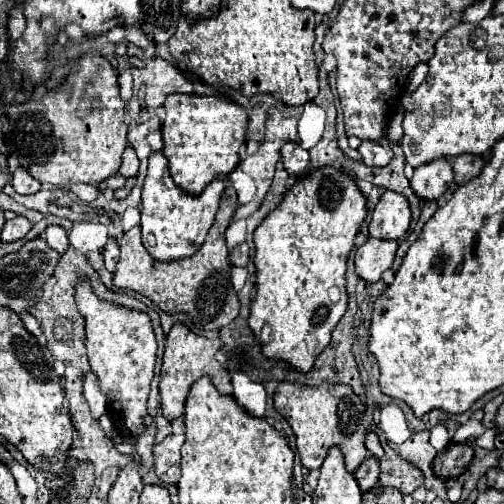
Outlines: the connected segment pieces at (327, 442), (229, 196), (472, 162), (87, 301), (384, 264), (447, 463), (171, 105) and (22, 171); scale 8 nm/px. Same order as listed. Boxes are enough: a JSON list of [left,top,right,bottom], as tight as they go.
[[275,381,367,473],[113,187,239,329],[451,153,485,185],[75,277,157,447],[355,239,397,283],[433,443,473,479],[163,93,247,193],[11,167,41,195]]

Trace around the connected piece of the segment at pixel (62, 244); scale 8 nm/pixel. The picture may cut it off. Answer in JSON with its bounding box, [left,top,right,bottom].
[45,225,69,253]

